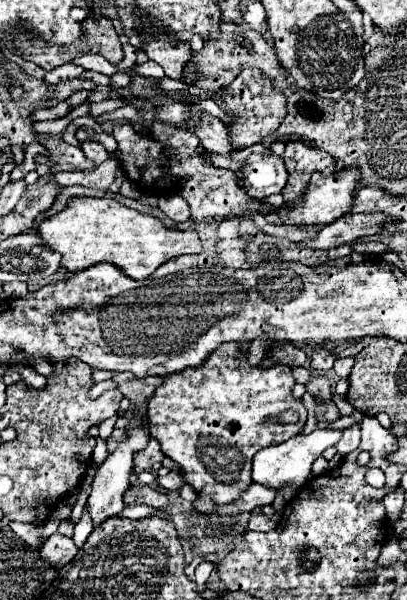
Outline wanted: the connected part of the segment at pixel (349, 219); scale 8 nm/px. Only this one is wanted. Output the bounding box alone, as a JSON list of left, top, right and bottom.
[298,214,386,250]

